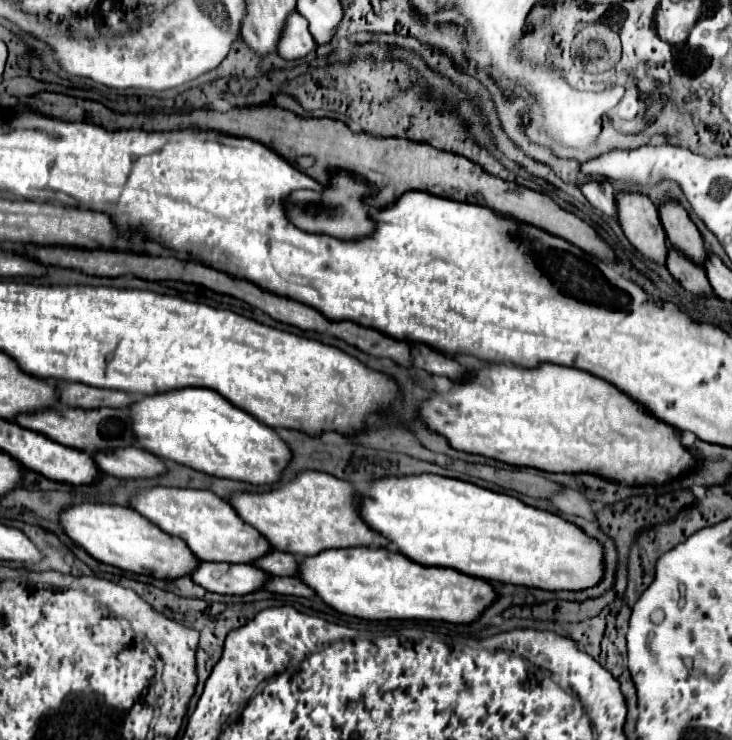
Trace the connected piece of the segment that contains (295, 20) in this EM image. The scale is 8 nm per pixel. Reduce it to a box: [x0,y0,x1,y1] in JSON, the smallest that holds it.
[278,12,316,60]

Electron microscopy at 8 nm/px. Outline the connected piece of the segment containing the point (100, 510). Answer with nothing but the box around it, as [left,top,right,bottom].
[60,502,198,578]

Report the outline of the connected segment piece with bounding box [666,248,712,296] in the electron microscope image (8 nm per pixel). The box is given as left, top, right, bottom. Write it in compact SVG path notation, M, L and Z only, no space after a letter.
M670 248L666 268L674 276L674 280L690 294L698 296L712 296L712 286L704 274L704 268L694 266L688 258L684 258L678 250Z

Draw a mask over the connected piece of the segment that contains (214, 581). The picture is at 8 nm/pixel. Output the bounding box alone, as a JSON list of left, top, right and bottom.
[190,562,268,594]

